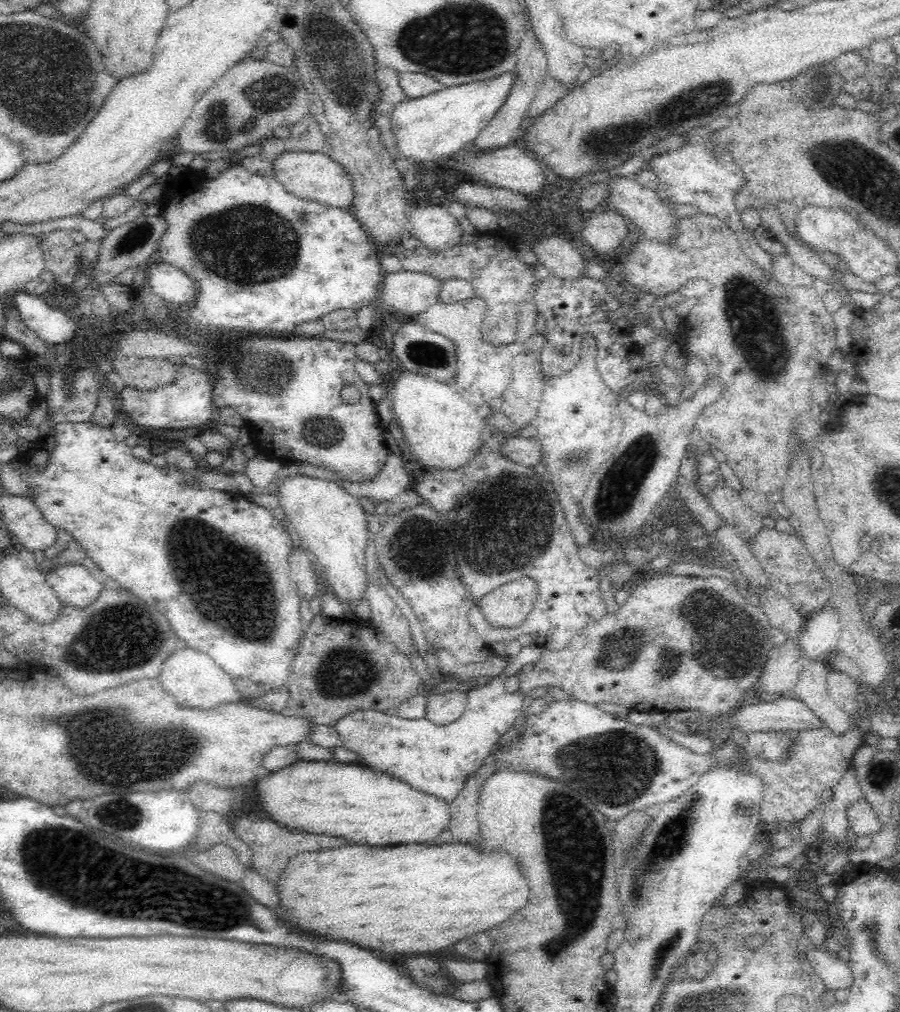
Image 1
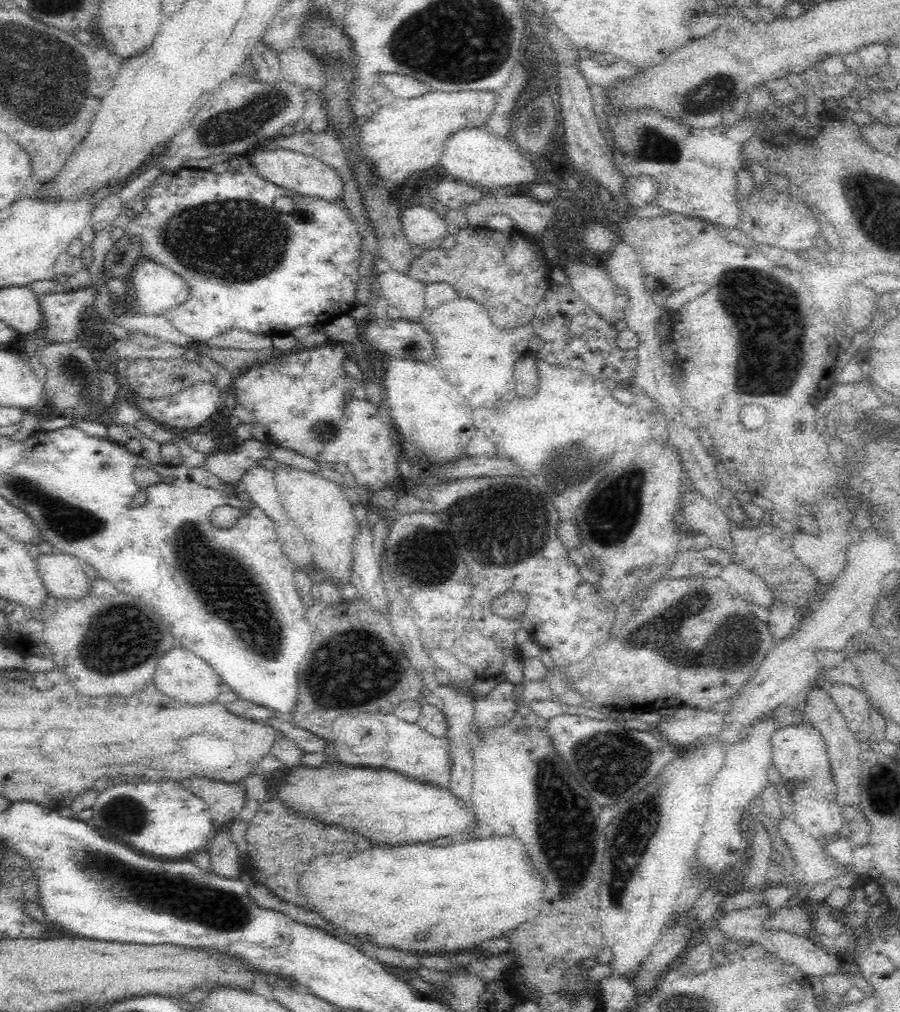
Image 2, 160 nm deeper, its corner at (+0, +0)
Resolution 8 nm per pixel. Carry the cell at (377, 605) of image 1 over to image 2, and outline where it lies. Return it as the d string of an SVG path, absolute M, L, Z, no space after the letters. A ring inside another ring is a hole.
M371 508L362 510L368 513L368 526L360 525L352 546L352 575L349 583L356 587L359 596L366 598L372 608L388 612L388 597L381 578L381 566L374 557L373 528L378 520L371 513ZM370 510L370 512L368 512Z

